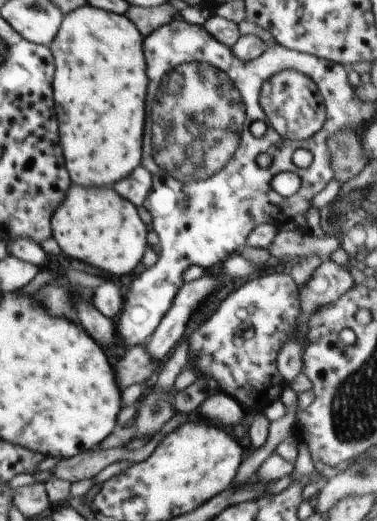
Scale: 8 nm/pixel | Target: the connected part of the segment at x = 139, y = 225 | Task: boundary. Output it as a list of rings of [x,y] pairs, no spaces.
[[[72,185],[65,200],[54,212],[51,219],[51,237],[56,240],[61,251],[68,257],[84,261],[93,267],[112,273],[114,276],[126,276],[138,267],[143,260],[147,243],[147,229],[138,215],[136,207],[121,198],[112,187],[82,187]]]

